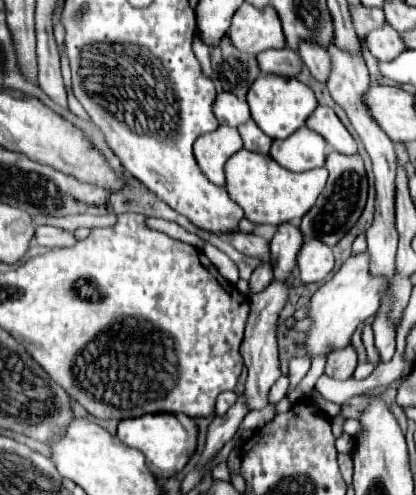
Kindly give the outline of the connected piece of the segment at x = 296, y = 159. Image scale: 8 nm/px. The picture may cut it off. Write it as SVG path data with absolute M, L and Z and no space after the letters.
M301 127L295 135L273 141L269 155L289 171L309 171L325 165L327 143L315 131Z

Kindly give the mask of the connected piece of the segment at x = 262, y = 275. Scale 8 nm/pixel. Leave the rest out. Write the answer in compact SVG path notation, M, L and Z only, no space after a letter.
M263 261L263 263L259 263L259 265L255 267L249 285L251 285L251 291L257 293L257 291L265 289L271 281L273 281L273 269L271 269L271 263Z

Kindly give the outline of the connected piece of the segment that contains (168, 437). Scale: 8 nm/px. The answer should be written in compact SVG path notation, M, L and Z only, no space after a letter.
M143 415L139 419L123 419L117 427L117 439L131 447L137 449L145 455L145 463L149 471L155 477L173 477L177 475L189 461L189 457L195 451L197 445L197 425L195 419L187 415Z

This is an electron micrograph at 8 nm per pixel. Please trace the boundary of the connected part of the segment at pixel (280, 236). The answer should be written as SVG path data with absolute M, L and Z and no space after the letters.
M291 223L279 225L275 237L269 243L271 259L275 259L275 279L277 281L287 283L293 279L291 271L295 271L295 265L297 265L295 259L301 249L301 243L303 243L303 235L299 227L293 227Z

